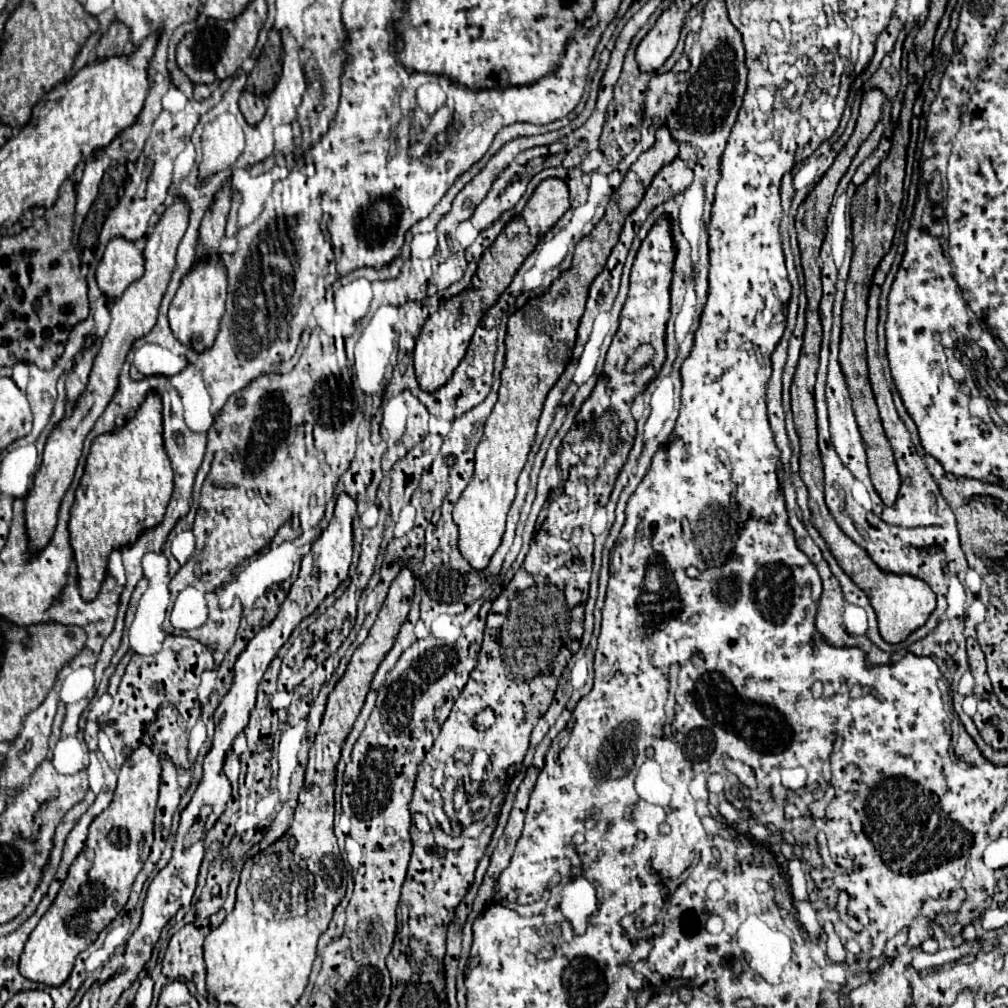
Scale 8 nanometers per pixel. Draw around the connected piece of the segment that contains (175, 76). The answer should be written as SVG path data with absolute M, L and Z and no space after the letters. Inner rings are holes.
M175 68L170 75L172 84L179 88L188 99L193 99L193 83L190 79L179 68Z

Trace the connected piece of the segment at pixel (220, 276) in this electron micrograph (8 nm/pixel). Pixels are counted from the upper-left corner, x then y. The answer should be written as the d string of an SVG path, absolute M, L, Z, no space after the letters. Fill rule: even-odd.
M208 256L194 262L194 266L182 276L180 288L176 290L176 296L172 298L172 304L168 308L168 320L174 336L182 344L190 344L194 350L204 350L212 346L218 324L224 314L224 302L226 302L226 288L228 288L228 276L222 258Z

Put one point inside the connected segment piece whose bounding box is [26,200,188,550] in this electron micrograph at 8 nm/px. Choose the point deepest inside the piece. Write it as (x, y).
(134, 315)

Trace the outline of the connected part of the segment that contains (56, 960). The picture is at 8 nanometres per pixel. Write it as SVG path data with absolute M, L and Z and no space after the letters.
M140 744L122 764L110 806L92 820L84 852L72 862L52 906L28 936L20 954L20 974L34 982L60 986L72 972L76 956L86 950L128 902L132 884L152 846L154 810L160 788L160 760Z

